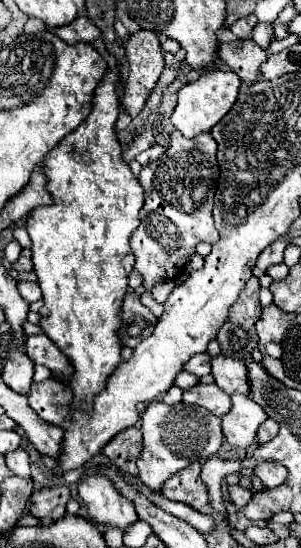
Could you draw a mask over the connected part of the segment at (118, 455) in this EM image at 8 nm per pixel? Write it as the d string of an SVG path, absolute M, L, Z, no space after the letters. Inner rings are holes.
M134 426L116 434L102 450L102 454L106 454L106 458L110 458L120 470L130 474L138 474L136 460L140 452L142 452L142 432Z

